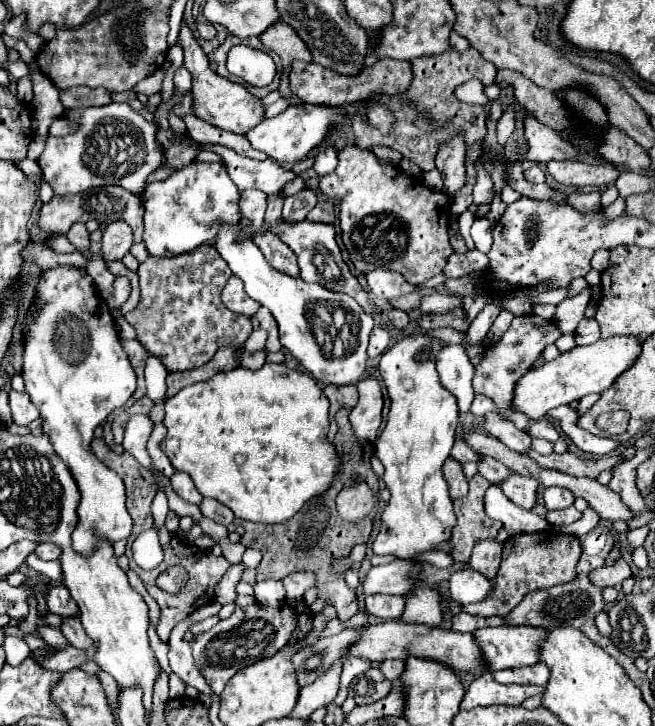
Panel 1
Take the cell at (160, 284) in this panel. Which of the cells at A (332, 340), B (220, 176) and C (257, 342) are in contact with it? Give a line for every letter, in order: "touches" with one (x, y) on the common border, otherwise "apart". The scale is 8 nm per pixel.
A: touches (222, 258)
B: touches (180, 253)
C: touches (247, 337)

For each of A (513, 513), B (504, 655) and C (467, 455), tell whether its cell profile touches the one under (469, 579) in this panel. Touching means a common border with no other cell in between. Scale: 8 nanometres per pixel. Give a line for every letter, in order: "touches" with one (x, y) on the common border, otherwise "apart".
A: apart
B: apart
C: apart

